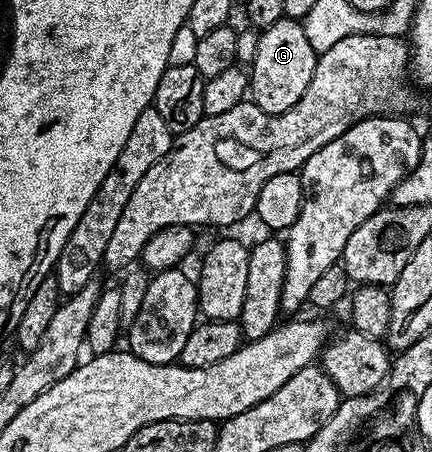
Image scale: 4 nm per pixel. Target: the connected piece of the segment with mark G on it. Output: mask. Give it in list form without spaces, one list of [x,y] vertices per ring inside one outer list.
[[[280,18],[273,26],[265,26],[260,30],[258,53],[250,67],[250,98],[262,112],[267,114],[284,114],[306,92],[306,84],[310,84],[310,76],[314,76],[317,52],[310,48],[310,40],[306,40],[303,21],[295,18]]]

